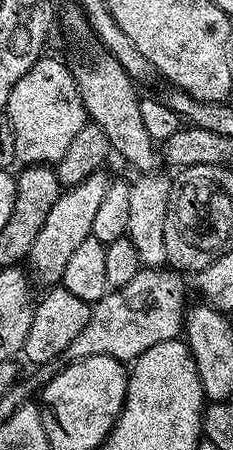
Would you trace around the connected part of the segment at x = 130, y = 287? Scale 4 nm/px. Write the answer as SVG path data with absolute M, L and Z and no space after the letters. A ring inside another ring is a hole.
M141 267L140 272L126 282L126 286L111 289L92 305L90 322L86 322L78 338L70 342L67 359L109 356L121 362L131 362L146 354L150 346L177 339L184 332L184 280L185 277L175 270Z

